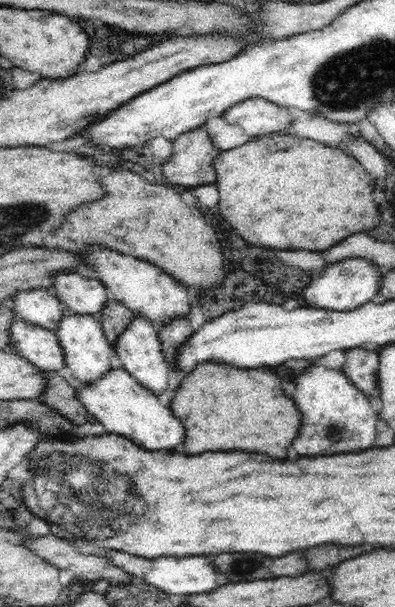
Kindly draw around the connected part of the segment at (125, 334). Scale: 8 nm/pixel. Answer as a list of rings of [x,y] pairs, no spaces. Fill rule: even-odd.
[[[135,316],[126,329],[118,335],[117,343],[113,347],[116,357],[122,361],[122,367],[144,387],[156,394],[162,393],[168,387],[170,364],[162,353],[162,344],[157,334],[157,326],[143,317]]]

